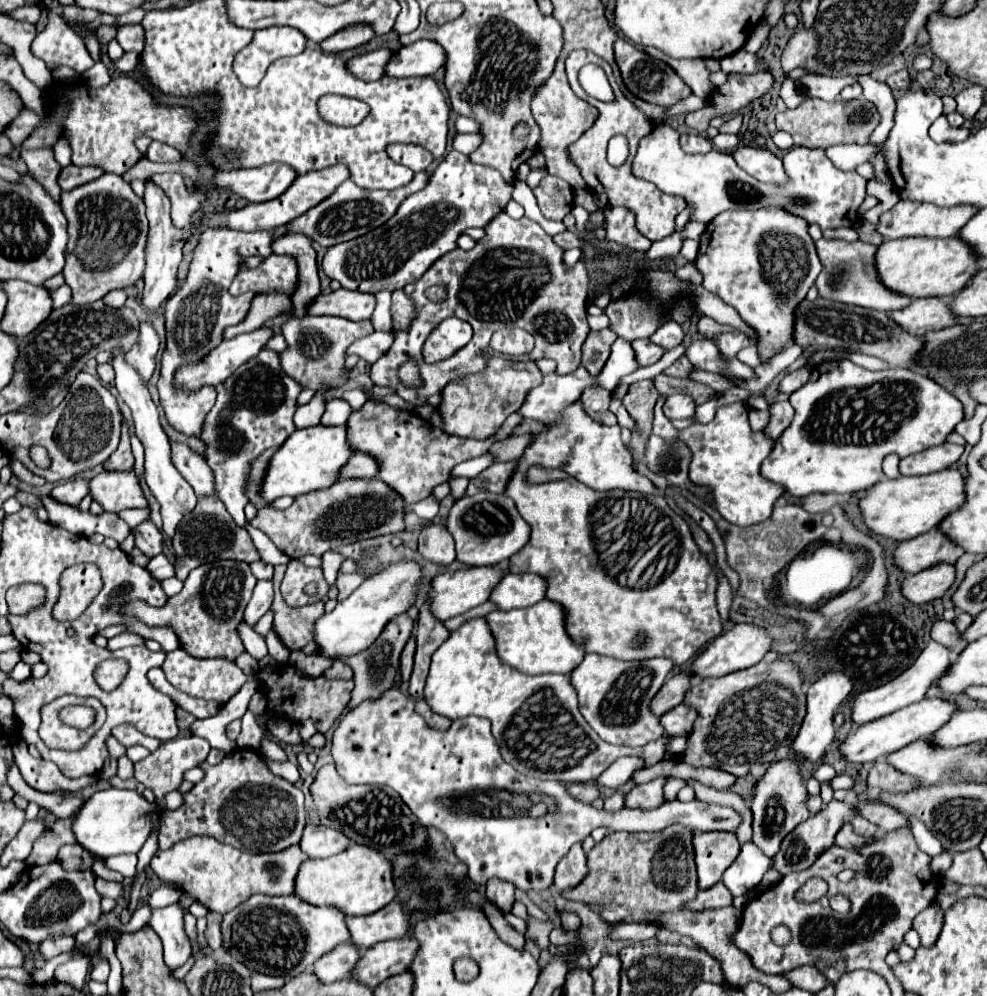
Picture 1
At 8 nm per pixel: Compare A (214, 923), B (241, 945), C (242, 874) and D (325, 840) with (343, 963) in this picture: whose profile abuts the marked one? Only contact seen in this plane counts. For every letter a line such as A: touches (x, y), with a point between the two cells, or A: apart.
A: apart
B: touches (327, 953)
C: apart
D: apart

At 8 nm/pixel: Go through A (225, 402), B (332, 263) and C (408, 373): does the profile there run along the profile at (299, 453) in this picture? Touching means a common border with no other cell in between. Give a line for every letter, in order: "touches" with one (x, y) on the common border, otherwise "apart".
A: touches (288, 437)
B: apart
C: apart

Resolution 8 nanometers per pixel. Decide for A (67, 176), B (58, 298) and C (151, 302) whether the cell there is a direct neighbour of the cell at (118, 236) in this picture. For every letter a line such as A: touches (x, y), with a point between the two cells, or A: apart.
A: touches (83, 183)
B: touches (70, 289)
C: touches (146, 236)

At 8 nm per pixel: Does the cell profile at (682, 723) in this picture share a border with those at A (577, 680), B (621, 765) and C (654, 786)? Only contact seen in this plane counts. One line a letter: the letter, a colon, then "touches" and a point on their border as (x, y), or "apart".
A: touches (661, 725)
B: apart
C: apart

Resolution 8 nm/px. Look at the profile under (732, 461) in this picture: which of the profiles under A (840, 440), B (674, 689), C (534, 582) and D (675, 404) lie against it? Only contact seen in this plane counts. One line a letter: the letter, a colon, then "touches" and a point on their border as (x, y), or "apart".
A: touches (766, 477)
B: apart
C: apart
D: touches (663, 411)

